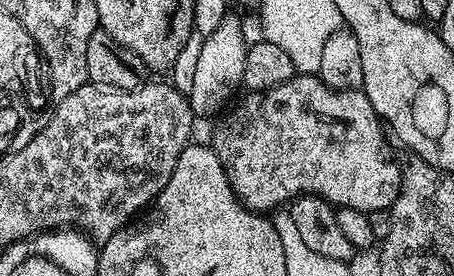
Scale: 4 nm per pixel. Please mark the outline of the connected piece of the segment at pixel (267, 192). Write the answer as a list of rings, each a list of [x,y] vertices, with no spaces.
[[[296,74],[294,78],[289,79],[285,84],[277,84],[277,88],[272,90],[244,93],[215,124],[215,135],[209,139],[210,145],[225,168],[225,176],[229,180],[233,192],[239,197],[239,201],[248,206],[250,210],[271,212],[305,194],[316,194],[336,208],[344,206],[345,208],[357,208],[368,212],[390,210],[392,204],[397,200],[403,172],[400,163],[398,161],[395,163],[395,158],[391,155],[391,146],[387,143],[388,135],[385,133],[384,123],[381,121],[379,113],[373,108],[369,96],[364,94],[362,89],[331,90],[316,75]]]

